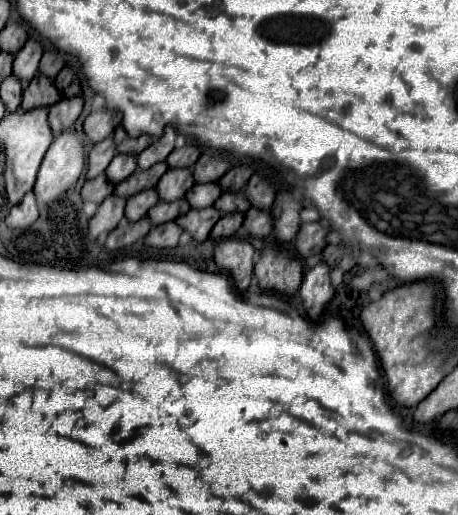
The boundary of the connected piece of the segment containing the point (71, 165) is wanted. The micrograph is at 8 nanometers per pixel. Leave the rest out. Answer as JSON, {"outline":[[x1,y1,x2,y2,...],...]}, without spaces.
{"outline":[[65,130,49,146,43,164,37,174,35,194,37,202,53,202,67,192,81,176,85,168,85,146,83,140,73,132]]}

